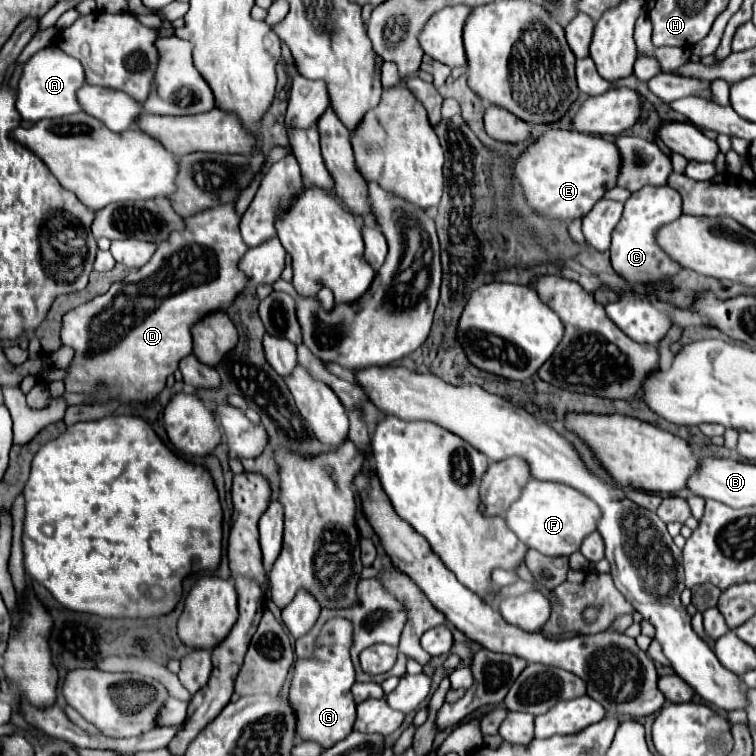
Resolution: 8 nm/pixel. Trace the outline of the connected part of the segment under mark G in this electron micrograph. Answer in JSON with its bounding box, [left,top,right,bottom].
[289,618,355,748]

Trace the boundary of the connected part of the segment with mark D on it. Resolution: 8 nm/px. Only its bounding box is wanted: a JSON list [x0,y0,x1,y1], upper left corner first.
[61,200,249,404]

